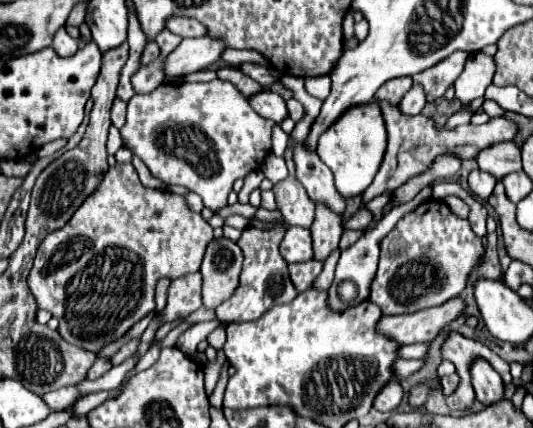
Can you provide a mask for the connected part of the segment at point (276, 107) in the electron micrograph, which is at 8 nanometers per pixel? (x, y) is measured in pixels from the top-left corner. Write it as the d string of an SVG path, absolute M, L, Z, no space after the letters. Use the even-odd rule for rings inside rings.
M262 90L258 94L252 94L246 98L248 104L252 106L254 112L258 112L260 116L264 118L270 118L274 122L282 122L286 116L288 116L288 110L286 110L286 102L274 94L274 92L268 92L268 90Z

